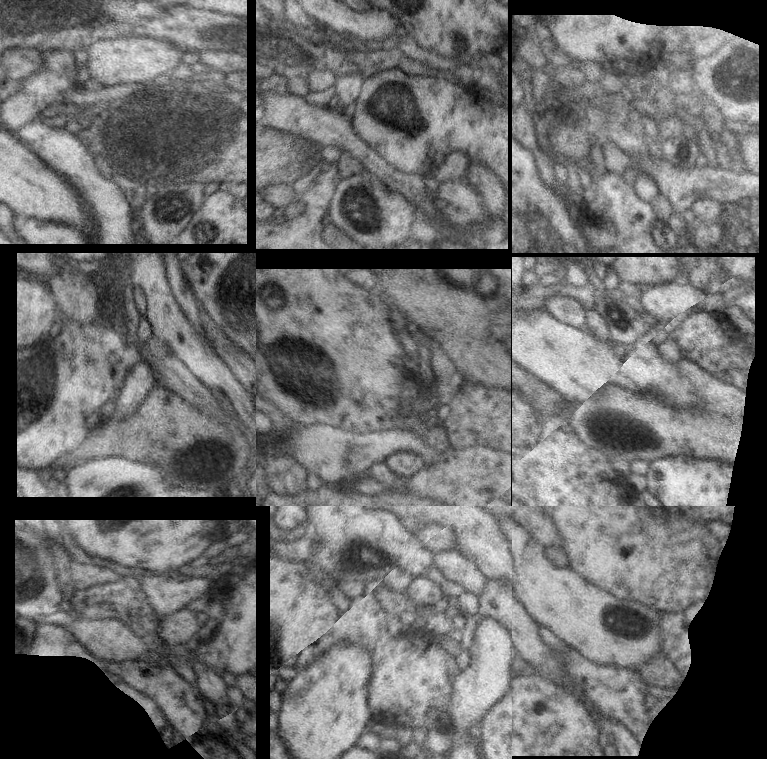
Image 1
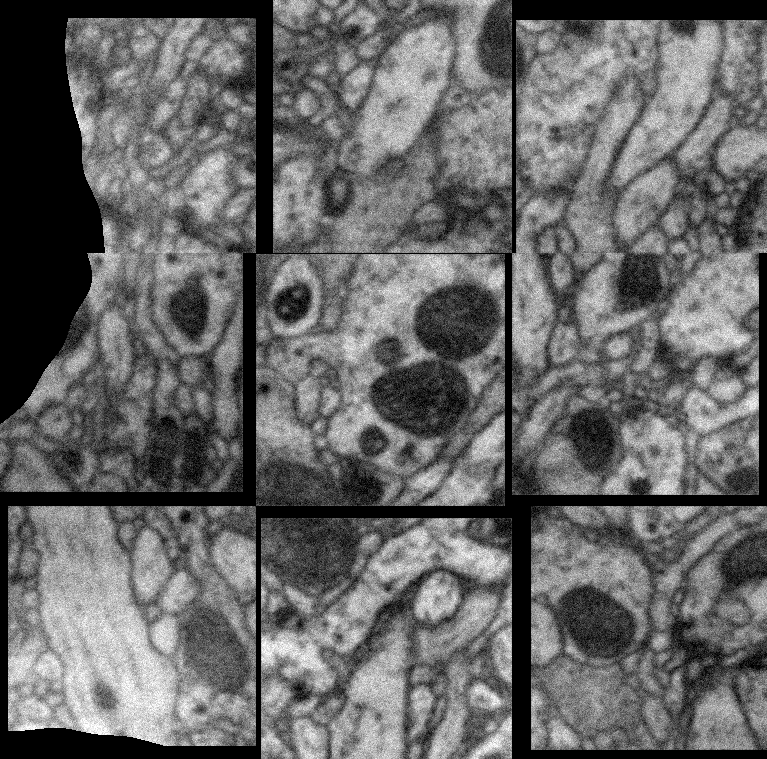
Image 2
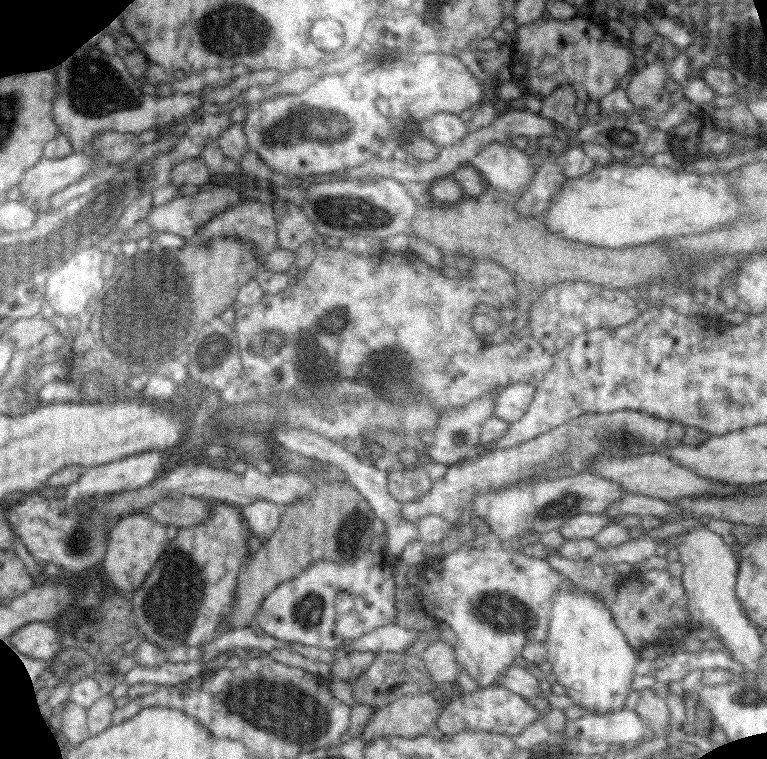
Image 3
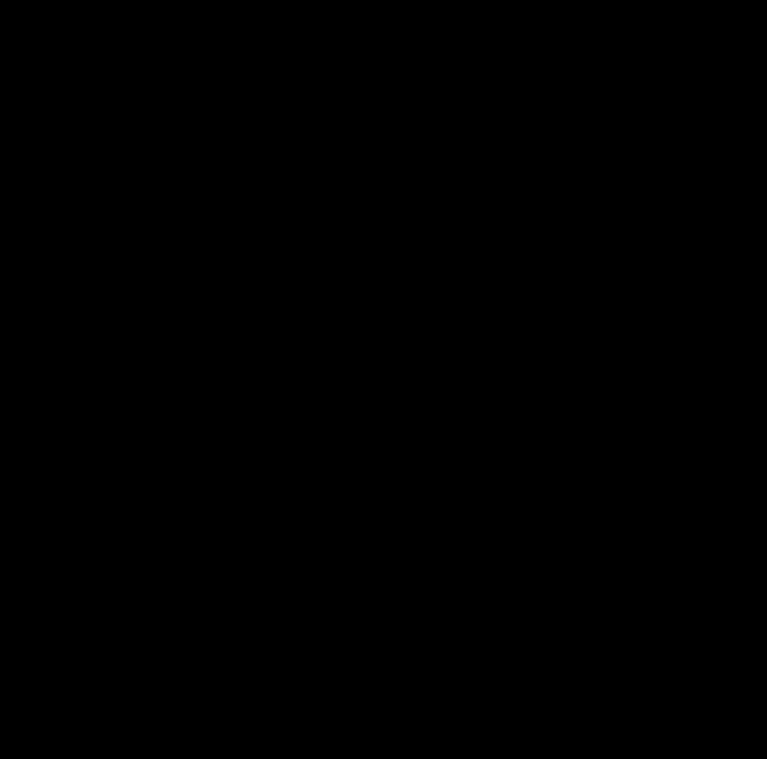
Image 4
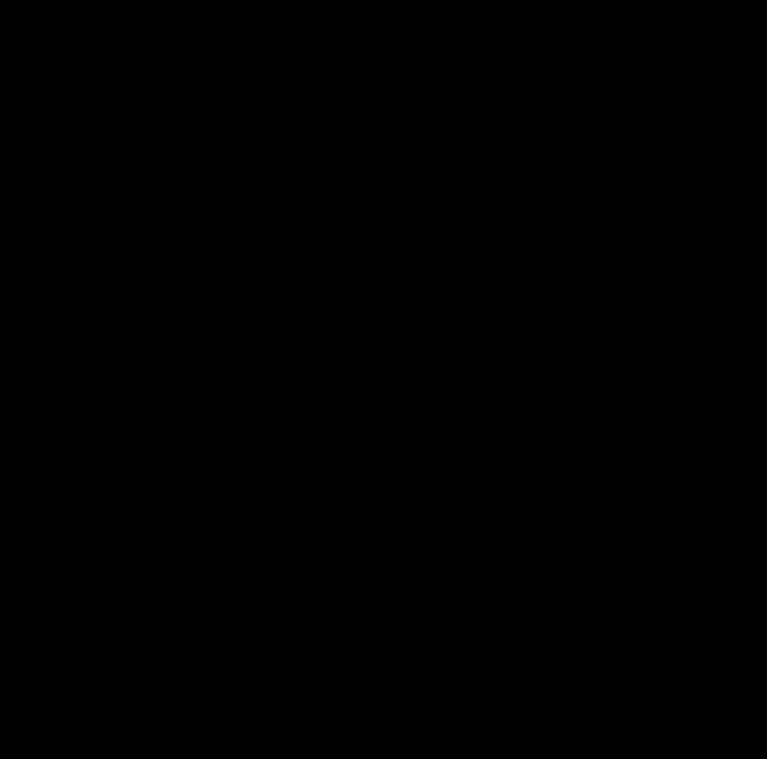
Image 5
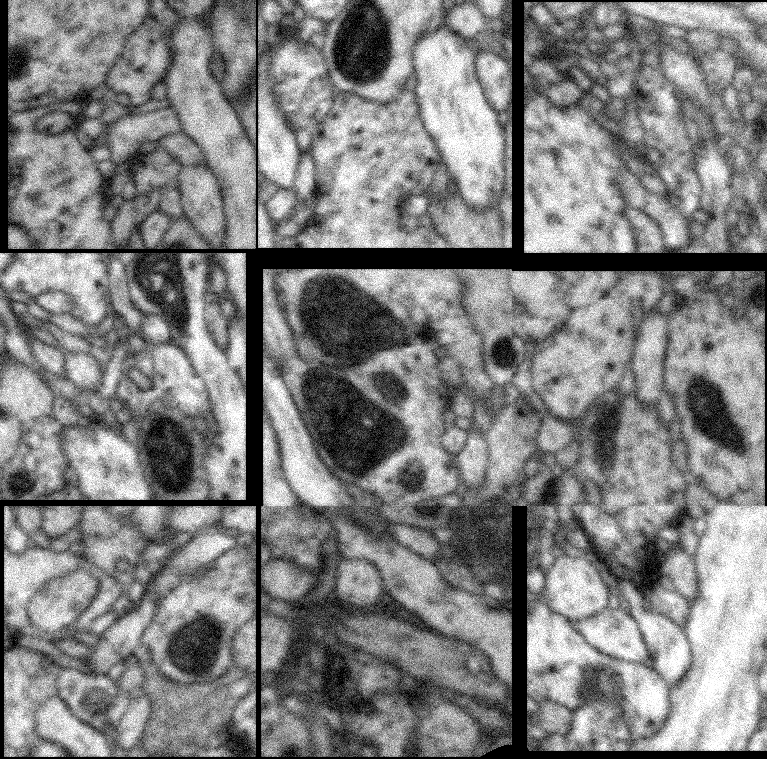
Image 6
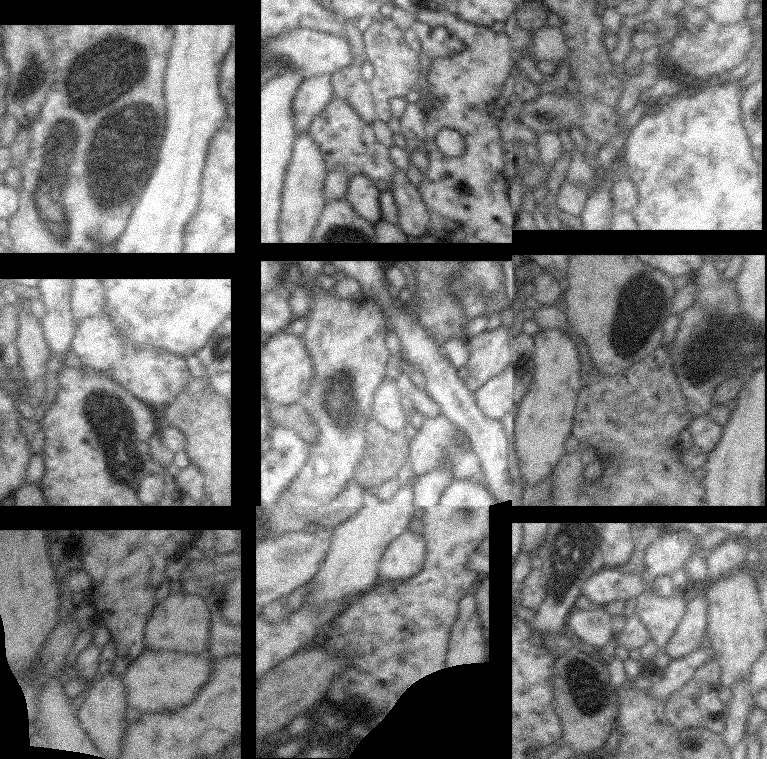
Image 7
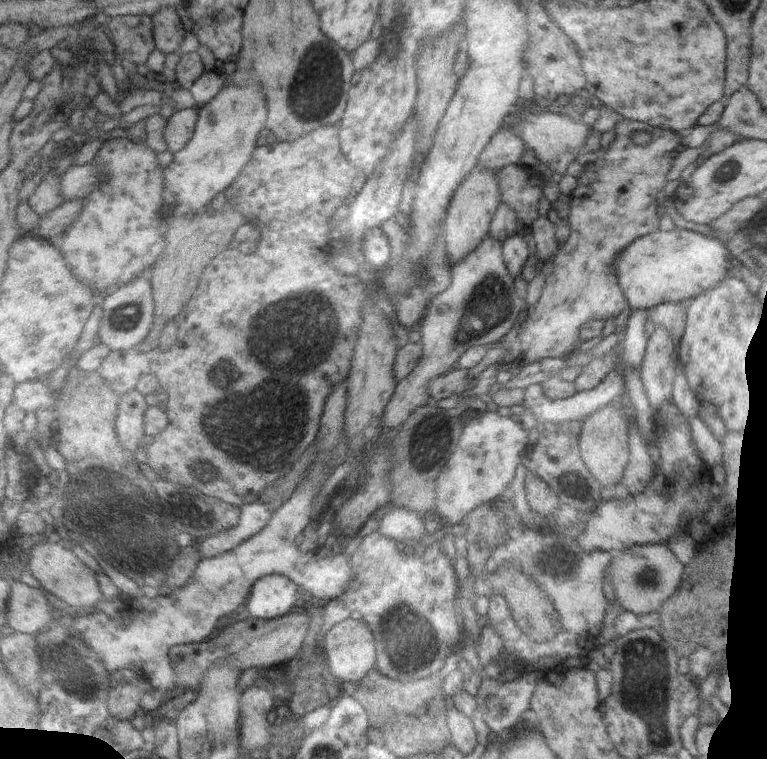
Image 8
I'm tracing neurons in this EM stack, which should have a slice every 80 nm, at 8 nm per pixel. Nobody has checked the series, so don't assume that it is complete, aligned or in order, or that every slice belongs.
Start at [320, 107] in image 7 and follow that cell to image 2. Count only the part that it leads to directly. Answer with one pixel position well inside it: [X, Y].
[696, 154]

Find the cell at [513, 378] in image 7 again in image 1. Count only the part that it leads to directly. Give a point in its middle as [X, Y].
[565, 311]

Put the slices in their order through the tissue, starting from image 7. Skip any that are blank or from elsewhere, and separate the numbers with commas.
7, 6, 8, 2, 1, 3

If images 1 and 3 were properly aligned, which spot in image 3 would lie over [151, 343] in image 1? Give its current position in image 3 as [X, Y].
[258, 479]

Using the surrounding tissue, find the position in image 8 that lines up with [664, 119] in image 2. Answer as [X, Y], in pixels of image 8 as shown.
[477, 104]

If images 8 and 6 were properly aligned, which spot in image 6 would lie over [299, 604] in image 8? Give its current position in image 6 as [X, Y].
[330, 597]

